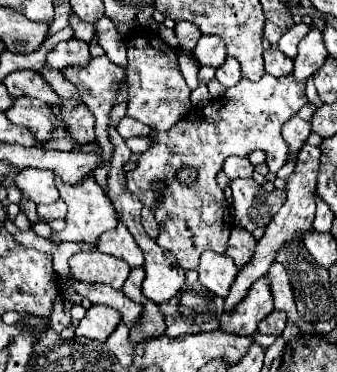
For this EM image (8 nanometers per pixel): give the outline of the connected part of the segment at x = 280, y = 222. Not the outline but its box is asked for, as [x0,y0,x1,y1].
[225,144,321,312]

